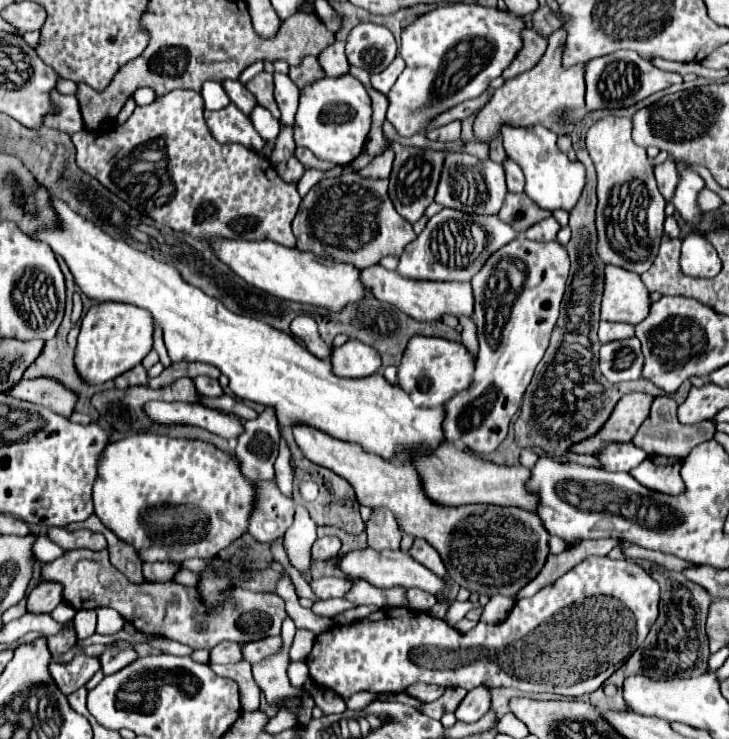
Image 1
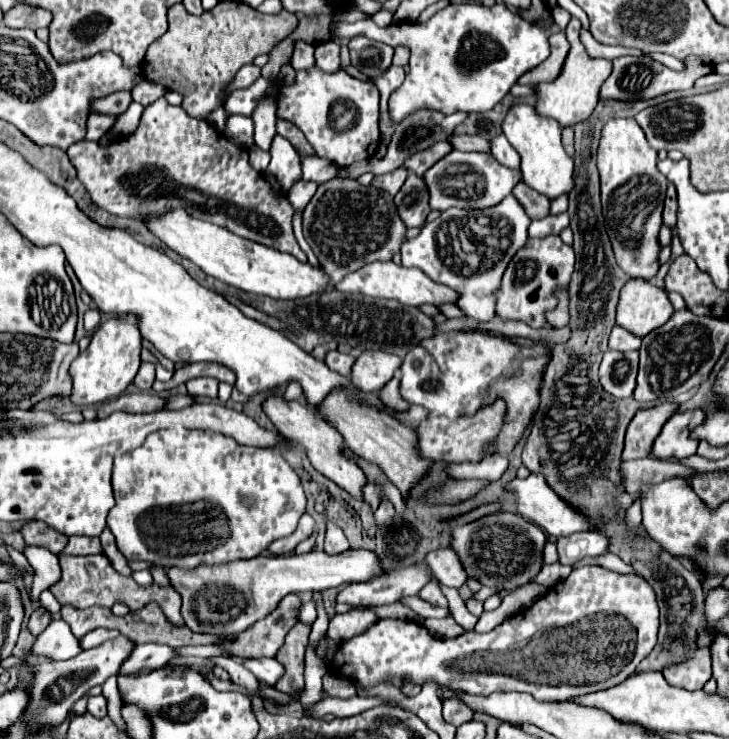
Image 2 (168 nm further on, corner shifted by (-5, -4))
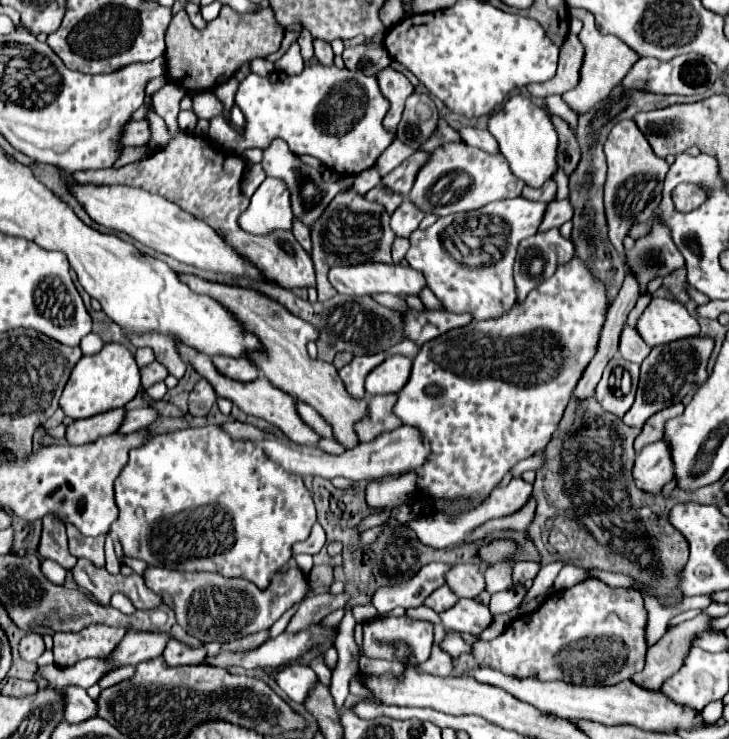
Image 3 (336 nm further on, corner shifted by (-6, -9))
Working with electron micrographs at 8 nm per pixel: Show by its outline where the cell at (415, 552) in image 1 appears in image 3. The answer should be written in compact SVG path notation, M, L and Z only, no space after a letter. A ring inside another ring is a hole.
M454 564L446 572L446 584L460 598L476 598L484 590L484 576L478 564Z

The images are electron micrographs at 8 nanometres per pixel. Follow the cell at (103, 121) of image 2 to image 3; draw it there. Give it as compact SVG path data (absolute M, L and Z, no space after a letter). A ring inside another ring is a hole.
M130 120L128 124L124 124L122 132L120 132L120 144L122 146L144 146L150 138L150 130L148 130L148 122L146 120Z

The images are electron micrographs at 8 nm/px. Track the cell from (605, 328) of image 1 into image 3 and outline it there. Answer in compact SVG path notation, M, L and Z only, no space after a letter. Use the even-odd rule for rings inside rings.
M626 326L620 334L620 346L618 346L618 354L630 362L640 364L646 354L650 352L650 346L640 338L640 334L636 332L636 328Z

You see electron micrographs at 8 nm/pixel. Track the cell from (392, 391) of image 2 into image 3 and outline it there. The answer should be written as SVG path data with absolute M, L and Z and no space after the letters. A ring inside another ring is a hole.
M398 394L372 396L368 400L368 416L356 426L360 442L370 442L382 432L392 432L394 428L402 426L402 422L394 414L396 400L398 400Z

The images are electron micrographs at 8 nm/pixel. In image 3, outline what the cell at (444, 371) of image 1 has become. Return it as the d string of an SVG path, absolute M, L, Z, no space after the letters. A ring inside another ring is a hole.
M574 258L562 264L550 280L544 280L522 304L514 304L512 310L498 320L470 322L468 326L426 342L414 358L408 384L400 390L394 406L394 414L398 414L404 424L420 428L424 438L432 444L430 460L416 470L420 474L418 494L424 498L472 496L474 508L488 498L518 460L542 452L562 418L576 382L596 352L604 314L604 286Z

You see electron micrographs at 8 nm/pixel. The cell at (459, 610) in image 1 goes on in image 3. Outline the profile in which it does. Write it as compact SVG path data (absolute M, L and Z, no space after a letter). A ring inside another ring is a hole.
M460 598L450 610L440 614L440 622L446 630L480 634L492 622L492 614L476 598Z

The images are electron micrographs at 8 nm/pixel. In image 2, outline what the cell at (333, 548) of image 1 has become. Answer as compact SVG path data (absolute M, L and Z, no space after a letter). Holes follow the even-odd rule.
M329 523L327 525L327 535L325 535L325 551L329 555L335 555L335 553L343 553L347 549L349 549L349 541L343 535L343 531L335 523Z

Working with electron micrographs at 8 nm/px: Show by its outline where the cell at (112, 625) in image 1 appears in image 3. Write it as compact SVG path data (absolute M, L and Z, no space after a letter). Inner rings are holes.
M114 594L112 596L112 602L110 602L116 610L120 610L120 612L124 612L124 614L132 614L136 608L134 608L134 604L124 596L124 594Z

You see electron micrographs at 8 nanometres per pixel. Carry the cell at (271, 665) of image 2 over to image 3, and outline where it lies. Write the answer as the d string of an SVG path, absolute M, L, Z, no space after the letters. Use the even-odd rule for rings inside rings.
M288 666L284 670L280 670L274 676L276 684L294 700L294 702L302 702L306 698L306 692L312 688L312 684L318 680L316 674L312 672L312 668L306 666Z

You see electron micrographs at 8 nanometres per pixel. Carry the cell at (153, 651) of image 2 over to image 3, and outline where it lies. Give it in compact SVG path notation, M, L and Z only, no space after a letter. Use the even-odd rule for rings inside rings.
M168 640L162 658L166 658L166 664L170 666L182 666L182 664L200 664L204 660L206 652L204 648L192 650L186 644L178 642L178 640Z

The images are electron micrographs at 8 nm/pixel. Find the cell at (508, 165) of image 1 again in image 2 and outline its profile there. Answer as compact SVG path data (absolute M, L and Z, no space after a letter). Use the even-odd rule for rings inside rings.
M497 135L497 137L491 139L491 155L493 155L499 163L503 163L503 165L507 165L507 167L519 169L517 151L513 151L513 147L509 145L509 141L507 141L503 135Z

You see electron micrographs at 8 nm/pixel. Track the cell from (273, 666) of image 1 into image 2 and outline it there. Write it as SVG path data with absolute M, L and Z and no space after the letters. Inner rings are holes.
M308 592L297 594L301 599L301 615L299 621L303 623L313 623L317 619L317 603L313 599L308 598Z

